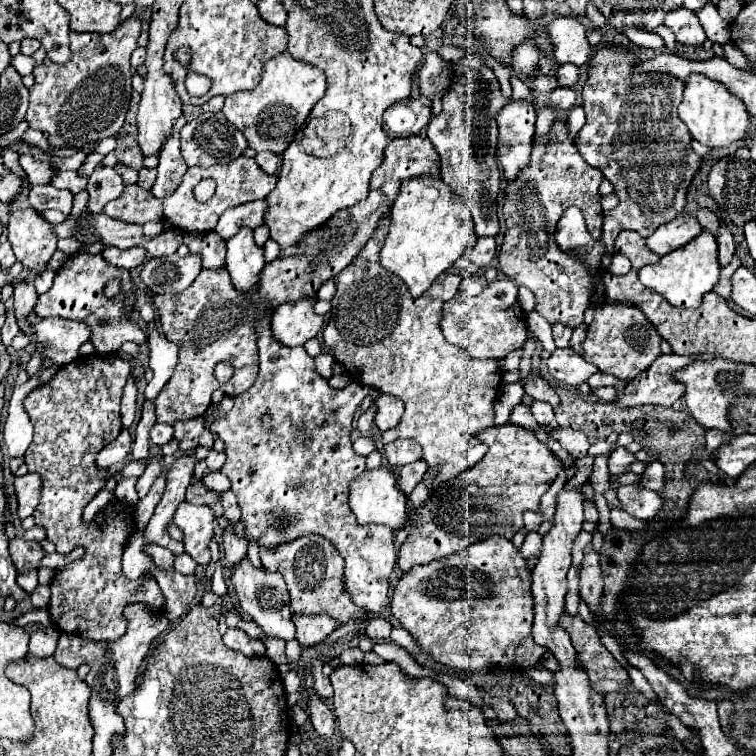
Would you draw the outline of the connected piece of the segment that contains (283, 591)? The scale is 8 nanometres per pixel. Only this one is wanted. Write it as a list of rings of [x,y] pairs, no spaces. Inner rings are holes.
[[[245,557],[231,569],[231,583],[239,599],[239,609],[247,613],[267,635],[279,637],[283,641],[291,641],[295,637],[295,623],[291,619],[291,607],[289,607],[289,593],[279,573],[267,571],[265,567],[255,567],[249,561],[249,557]]]

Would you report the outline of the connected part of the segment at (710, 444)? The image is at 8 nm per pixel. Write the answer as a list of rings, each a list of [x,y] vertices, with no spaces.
[[[709,429],[706,431],[705,435],[705,449],[709,451],[709,453],[715,453],[715,449],[721,445],[721,443],[725,443],[725,441],[729,441],[733,435],[731,433],[724,433],[717,429]]]

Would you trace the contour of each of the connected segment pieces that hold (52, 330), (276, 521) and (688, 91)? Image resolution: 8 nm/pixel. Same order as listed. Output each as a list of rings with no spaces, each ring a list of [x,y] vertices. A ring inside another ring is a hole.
[[[47,317],[39,321],[31,321],[33,331],[39,337],[39,347],[27,363],[27,373],[33,375],[43,357],[51,363],[63,367],[79,357],[79,347],[91,339],[91,331],[83,321],[71,321],[61,317]]]
[[[269,313],[257,319],[255,333],[261,361],[257,381],[249,391],[235,397],[235,405],[229,413],[219,417],[211,425],[211,431],[227,445],[227,461],[221,467],[221,473],[229,477],[231,491],[239,499],[243,511],[241,521],[247,525],[247,537],[259,541],[261,547],[273,547],[309,533],[329,539],[345,559],[347,593],[353,603],[369,615],[383,613],[389,607],[389,575],[393,571],[393,565],[397,563],[397,551],[393,545],[395,533],[387,525],[359,525],[349,507],[349,485],[353,477],[357,477],[357,473],[365,471],[365,457],[353,451],[353,443],[349,439],[353,431],[351,421],[355,409],[367,397],[367,387],[351,381],[345,391],[333,389],[327,379],[317,375],[315,363],[303,347],[291,349],[273,339]],[[263,413],[271,413],[271,419],[275,423],[273,431],[265,431],[261,427]]]
[[[693,73],[687,77],[685,83],[683,101],[679,105],[679,119],[689,127],[693,139],[697,139],[701,145],[715,149],[715,147],[727,147],[743,139],[749,125],[749,111],[745,103],[735,93],[731,93],[723,83]]]

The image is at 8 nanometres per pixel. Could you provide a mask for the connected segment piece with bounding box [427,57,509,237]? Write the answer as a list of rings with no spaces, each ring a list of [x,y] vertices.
[[[467,57],[457,61],[457,81],[443,97],[441,115],[429,123],[427,137],[441,159],[443,181],[463,197],[467,209],[473,215],[477,237],[495,237],[499,233],[497,219],[497,193],[499,193],[499,169],[497,169],[497,123],[495,117],[509,101],[499,89],[499,81],[479,57]]]

